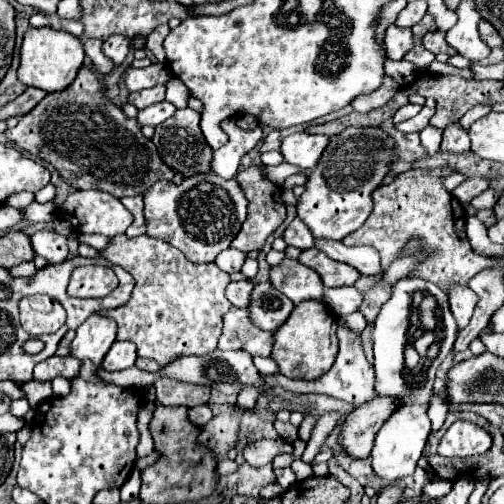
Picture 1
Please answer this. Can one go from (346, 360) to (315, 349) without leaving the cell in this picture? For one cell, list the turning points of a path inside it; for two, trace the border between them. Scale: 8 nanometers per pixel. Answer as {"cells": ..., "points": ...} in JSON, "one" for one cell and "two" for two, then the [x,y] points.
{"cells":"two","points":[[279,373],[286,376],[286,378],[315,380],[330,370],[334,365],[339,350]]}

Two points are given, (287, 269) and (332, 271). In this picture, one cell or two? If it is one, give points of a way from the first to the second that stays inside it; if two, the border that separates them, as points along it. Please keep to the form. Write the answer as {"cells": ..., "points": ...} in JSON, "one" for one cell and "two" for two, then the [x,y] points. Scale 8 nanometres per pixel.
{"cells":"two","points":[[298,260],[302,264],[309,266],[312,270],[315,270],[319,274],[319,277],[322,278],[322,282],[324,283],[325,287]]}

